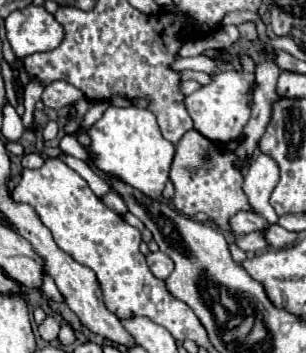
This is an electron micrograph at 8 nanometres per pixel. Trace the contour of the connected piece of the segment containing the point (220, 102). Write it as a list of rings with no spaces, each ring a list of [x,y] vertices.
[[[240,56],[242,68],[240,70],[228,70],[222,74],[216,74],[214,80],[208,86],[202,86],[194,94],[184,98],[184,106],[194,120],[194,128],[204,136],[210,138],[210,142],[218,142],[222,150],[238,140],[242,134],[242,128],[246,126],[250,118],[250,88],[254,84],[254,62],[248,56]]]

